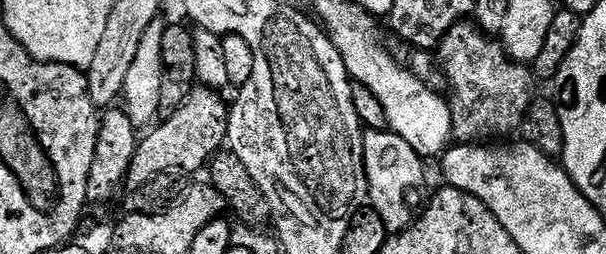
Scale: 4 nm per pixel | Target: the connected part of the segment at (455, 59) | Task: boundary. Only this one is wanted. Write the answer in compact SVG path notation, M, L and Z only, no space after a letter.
M474 22L457 23L447 31L445 38L440 42L437 60L441 65L442 75L443 72L447 75L447 84L451 87L451 131L456 141L470 145L476 142L491 142L496 139L494 136L507 138L511 136L510 132L518 133L522 129L525 114L537 96L537 80L528 65L519 64L508 56L506 48L498 39L492 38Z

